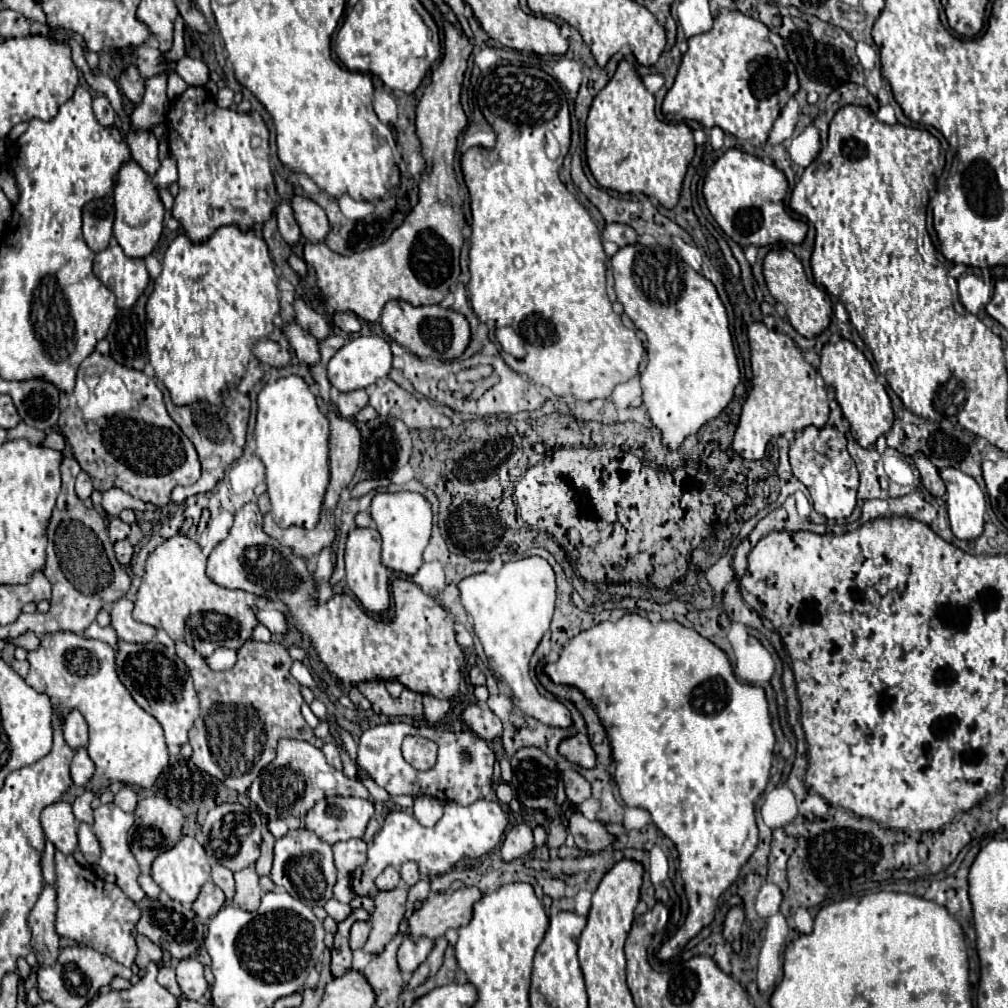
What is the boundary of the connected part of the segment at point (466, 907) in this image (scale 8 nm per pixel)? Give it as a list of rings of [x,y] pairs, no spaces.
[[[461,887],[447,893],[431,893],[419,911],[415,911],[409,921],[409,933],[419,937],[427,935],[437,939],[445,935],[447,929],[459,929],[467,925],[473,917],[473,905],[483,897],[477,887]]]

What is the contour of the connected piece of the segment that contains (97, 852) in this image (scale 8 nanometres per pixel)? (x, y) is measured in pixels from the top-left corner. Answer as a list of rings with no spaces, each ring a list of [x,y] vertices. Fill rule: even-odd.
[[[81,823],[79,829],[77,829],[77,839],[79,839],[79,849],[81,849],[83,857],[91,865],[95,865],[99,861],[99,857],[101,857],[101,845],[99,845],[99,841],[97,841],[91,825]]]

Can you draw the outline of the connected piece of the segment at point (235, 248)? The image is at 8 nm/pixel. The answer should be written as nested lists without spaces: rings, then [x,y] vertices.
[[[221,227],[211,239],[199,245],[191,243],[185,235],[179,235],[165,251],[161,275],[155,279],[153,293],[147,301],[145,337],[155,379],[167,387],[175,405],[191,405],[197,401],[221,405],[225,391],[237,387],[245,375],[255,343],[273,331],[273,317],[277,313],[277,273],[269,247],[257,231],[243,233],[237,227]]]

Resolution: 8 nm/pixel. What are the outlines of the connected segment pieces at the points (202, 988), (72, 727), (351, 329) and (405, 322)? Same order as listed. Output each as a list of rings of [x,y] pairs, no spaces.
[[[195,957],[179,961],[179,965],[177,965],[177,983],[179,983],[183,995],[187,999],[193,999],[193,1001],[199,1001],[205,995],[207,987],[209,987],[205,977],[203,977],[203,965]]]
[[[71,711],[65,719],[65,741],[67,745],[75,751],[75,749],[81,749],[81,747],[87,747],[87,723],[83,719],[83,715],[79,711]]]
[[[351,311],[333,313],[333,315],[331,315],[331,319],[333,319],[333,323],[335,323],[341,331],[345,331],[345,333],[359,333],[359,329],[361,329],[357,315],[355,315],[355,313],[351,313]]]
[[[389,301],[381,315],[381,329],[393,341],[403,345],[409,353],[417,357],[439,359],[439,361],[459,359],[471,341],[471,331],[465,315],[439,305],[411,307],[405,301]]]

